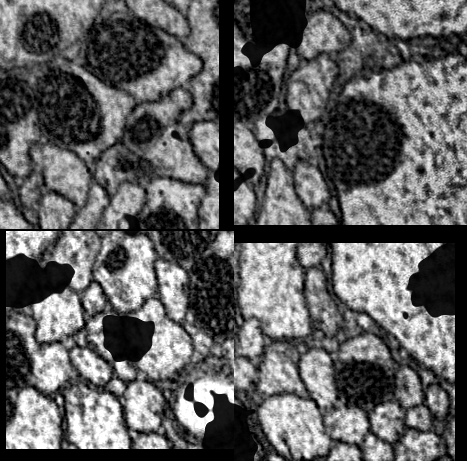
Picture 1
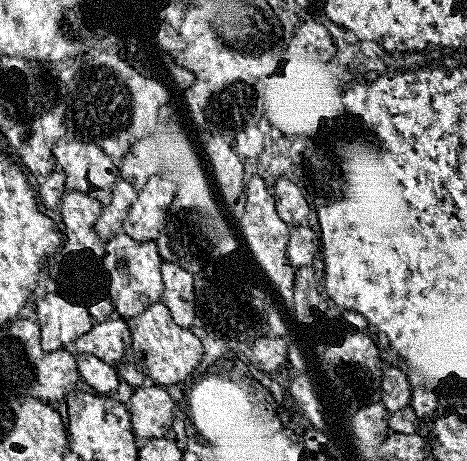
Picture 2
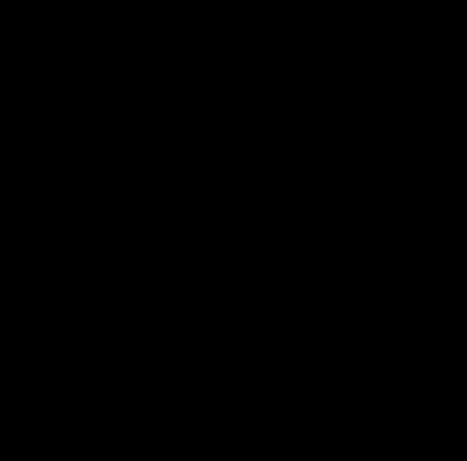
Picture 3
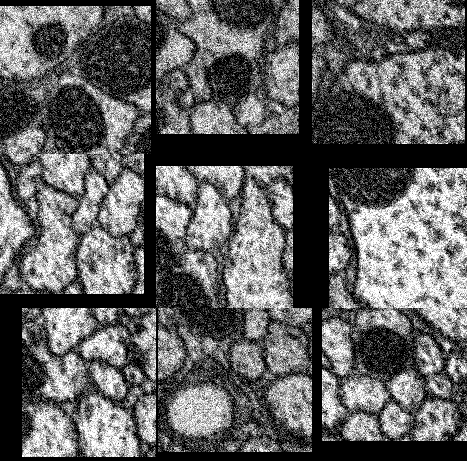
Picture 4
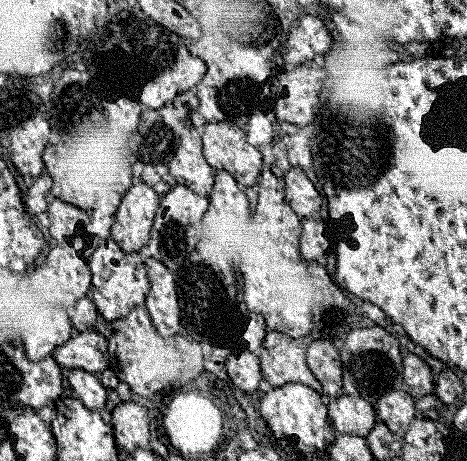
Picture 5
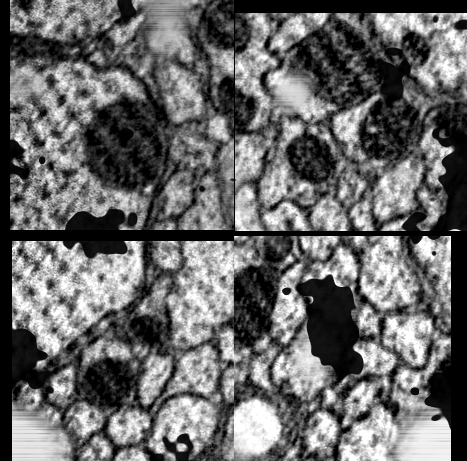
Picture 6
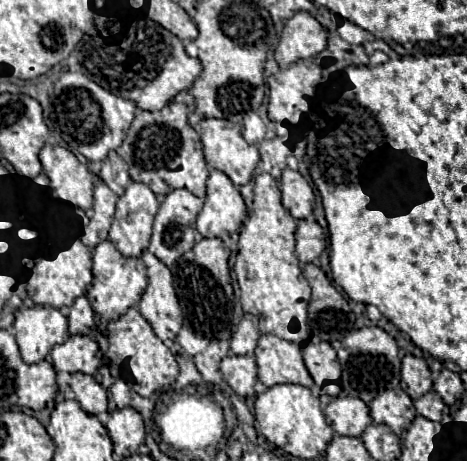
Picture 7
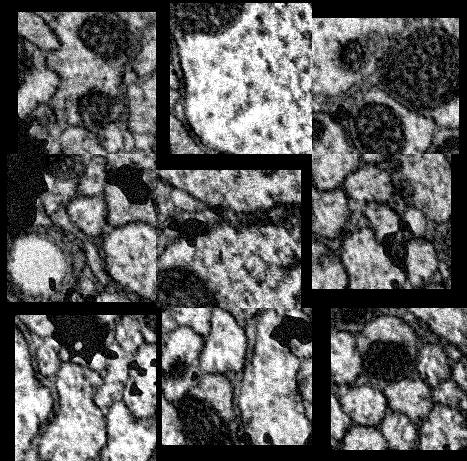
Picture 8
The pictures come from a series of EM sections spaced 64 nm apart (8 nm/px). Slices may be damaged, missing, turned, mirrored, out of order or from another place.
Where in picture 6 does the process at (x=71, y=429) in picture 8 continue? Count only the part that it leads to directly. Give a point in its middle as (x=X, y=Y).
(x=385, y=280)

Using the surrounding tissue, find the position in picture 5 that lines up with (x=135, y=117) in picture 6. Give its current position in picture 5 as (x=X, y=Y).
(x=341, y=118)

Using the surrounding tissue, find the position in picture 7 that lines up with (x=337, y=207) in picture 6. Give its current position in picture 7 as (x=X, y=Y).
(x=130, y=194)

